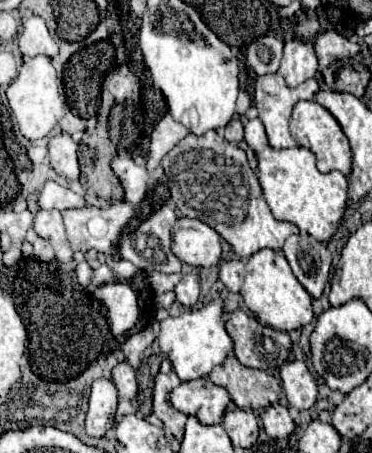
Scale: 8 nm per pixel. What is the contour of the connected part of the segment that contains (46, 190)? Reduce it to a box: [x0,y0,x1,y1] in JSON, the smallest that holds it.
[39,182,87,210]

